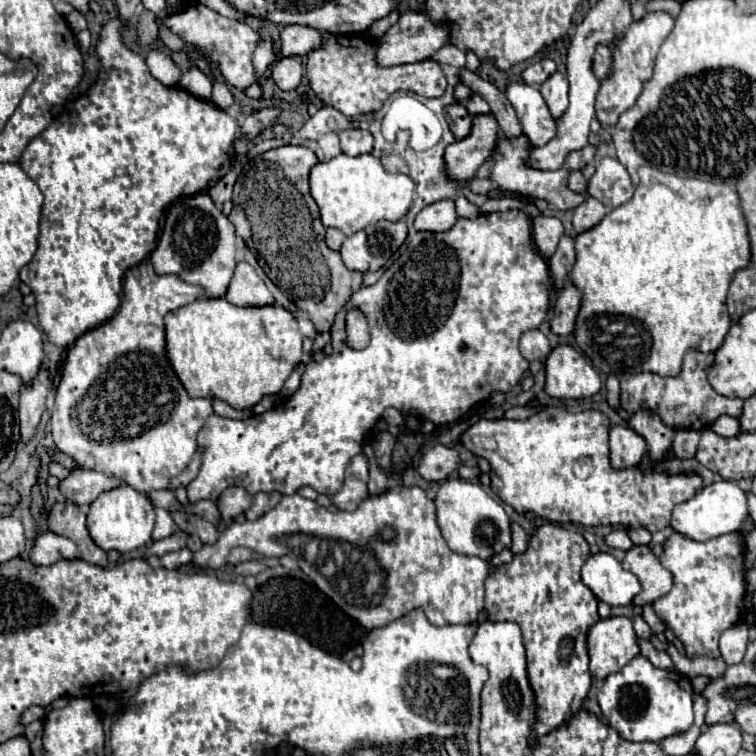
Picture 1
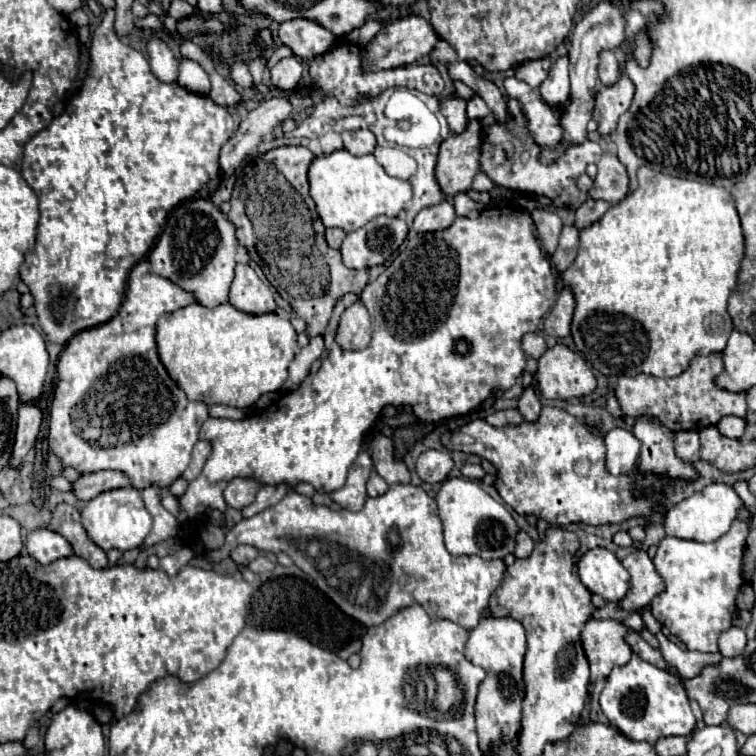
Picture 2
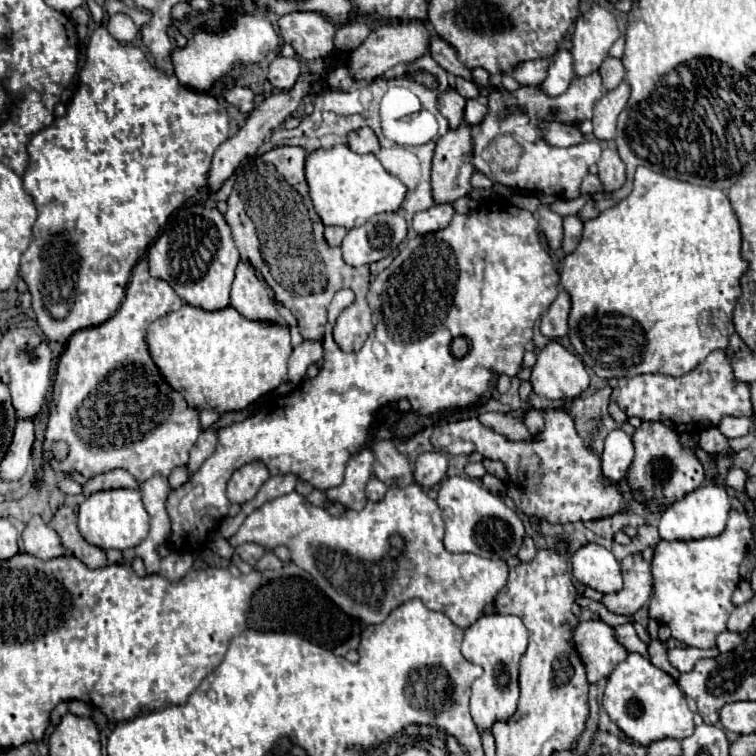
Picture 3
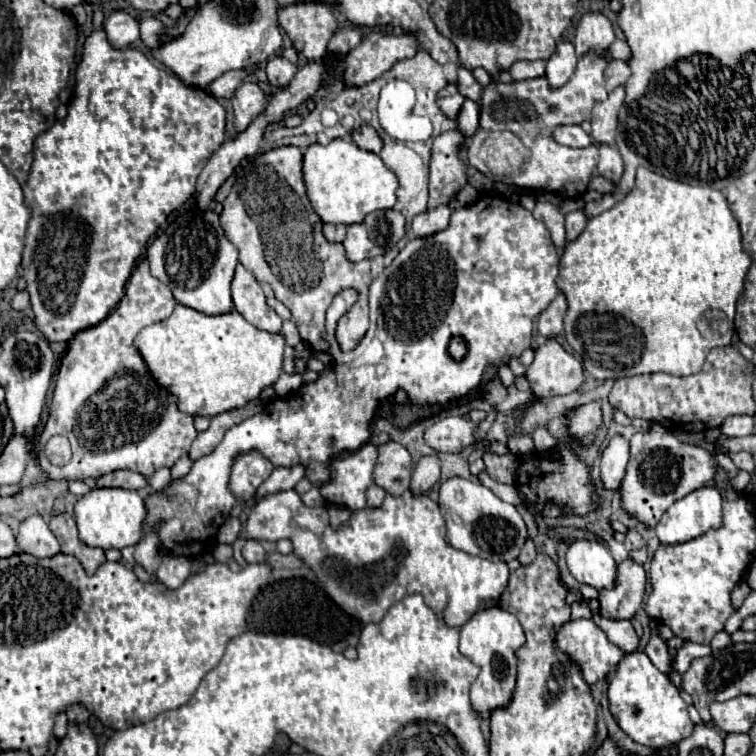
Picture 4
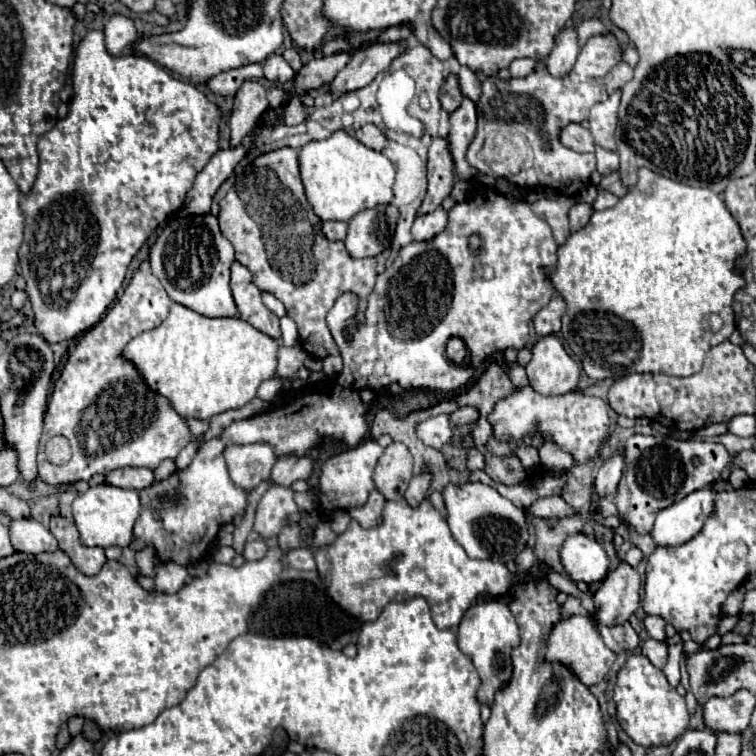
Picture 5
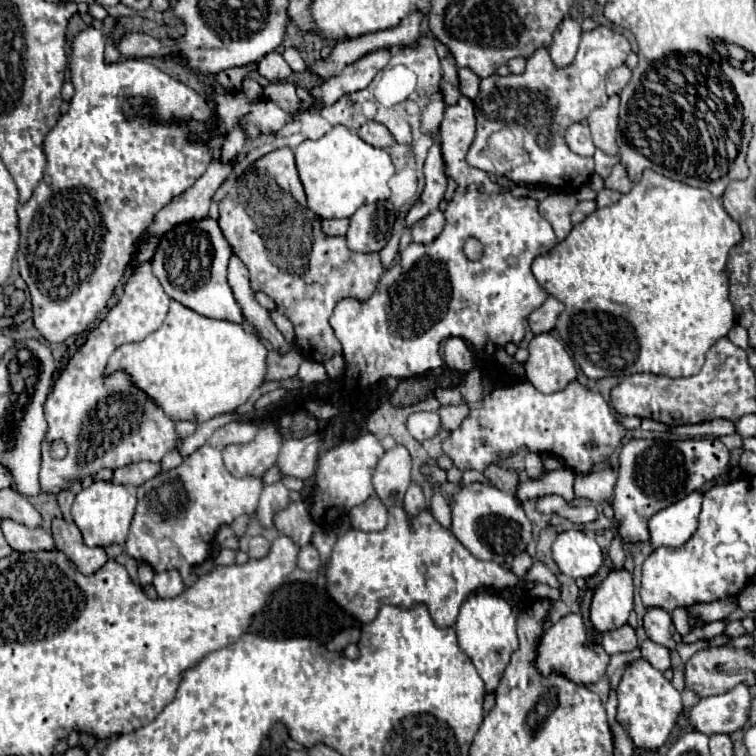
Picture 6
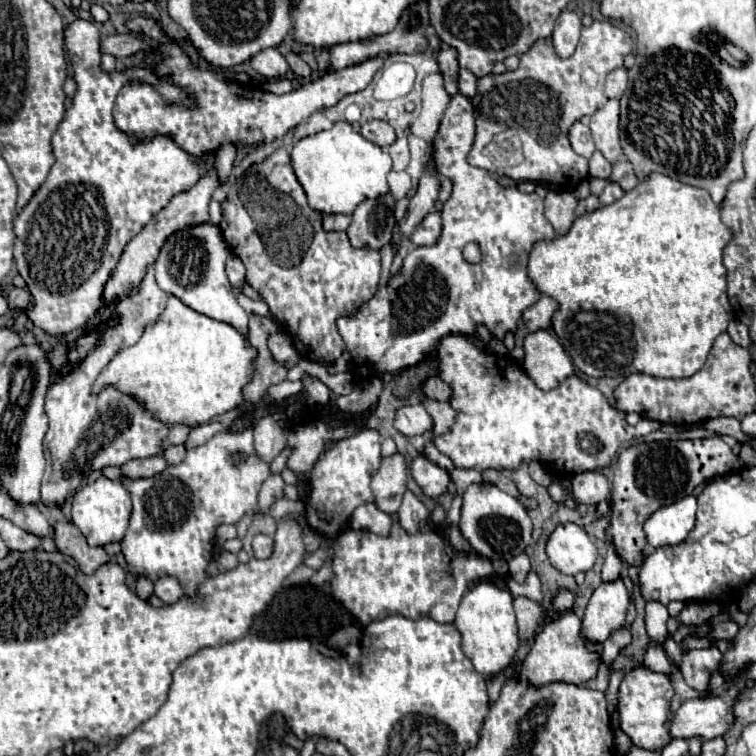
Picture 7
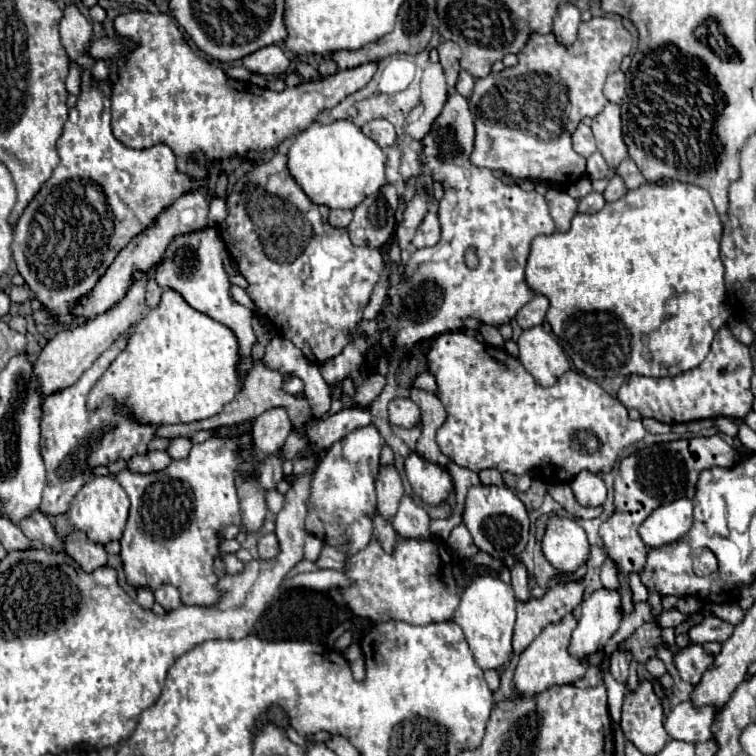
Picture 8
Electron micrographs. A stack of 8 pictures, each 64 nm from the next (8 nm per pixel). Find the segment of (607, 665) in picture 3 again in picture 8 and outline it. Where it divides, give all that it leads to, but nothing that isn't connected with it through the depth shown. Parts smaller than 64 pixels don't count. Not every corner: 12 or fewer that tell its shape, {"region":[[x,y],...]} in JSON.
{"region":[[578,620],[548,624],[520,654],[516,692],[534,696],[584,678],[568,652]]}

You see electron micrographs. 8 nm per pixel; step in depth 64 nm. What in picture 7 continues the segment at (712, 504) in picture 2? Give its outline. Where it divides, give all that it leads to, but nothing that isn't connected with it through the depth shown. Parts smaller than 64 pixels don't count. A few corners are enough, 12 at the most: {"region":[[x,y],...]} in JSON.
{"region":[[696,498],[656,510],[644,524],[648,544],[684,542],[696,524]]}

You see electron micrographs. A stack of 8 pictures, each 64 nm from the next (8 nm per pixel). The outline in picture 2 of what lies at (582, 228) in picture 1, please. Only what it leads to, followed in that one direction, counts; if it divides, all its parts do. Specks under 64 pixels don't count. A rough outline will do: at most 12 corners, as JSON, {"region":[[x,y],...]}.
{"region":[[588,198],[576,210],[576,228],[600,220],[608,202]]}

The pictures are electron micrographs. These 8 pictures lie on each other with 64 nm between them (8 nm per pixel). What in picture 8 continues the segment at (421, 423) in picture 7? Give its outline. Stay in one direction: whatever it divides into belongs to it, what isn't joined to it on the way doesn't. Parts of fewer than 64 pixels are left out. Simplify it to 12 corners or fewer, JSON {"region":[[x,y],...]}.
{"region":[[392,400],[390,424],[416,428],[420,408],[412,400]]}

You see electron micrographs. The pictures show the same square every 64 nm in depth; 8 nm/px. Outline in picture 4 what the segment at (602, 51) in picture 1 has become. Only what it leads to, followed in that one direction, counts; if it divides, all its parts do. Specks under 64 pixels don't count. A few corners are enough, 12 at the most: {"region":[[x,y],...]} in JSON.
{"region":[[624,60],[608,62],[604,70],[606,90],[612,92],[630,76]]}

